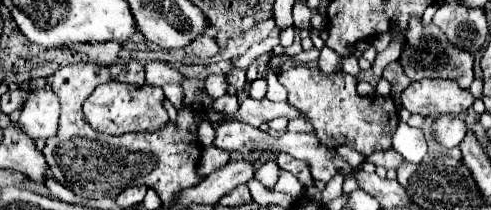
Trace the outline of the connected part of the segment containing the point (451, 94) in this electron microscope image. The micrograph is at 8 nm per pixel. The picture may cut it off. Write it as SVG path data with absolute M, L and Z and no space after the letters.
M417 80L401 92L401 104L411 114L461 114L473 104L473 94L451 80Z

